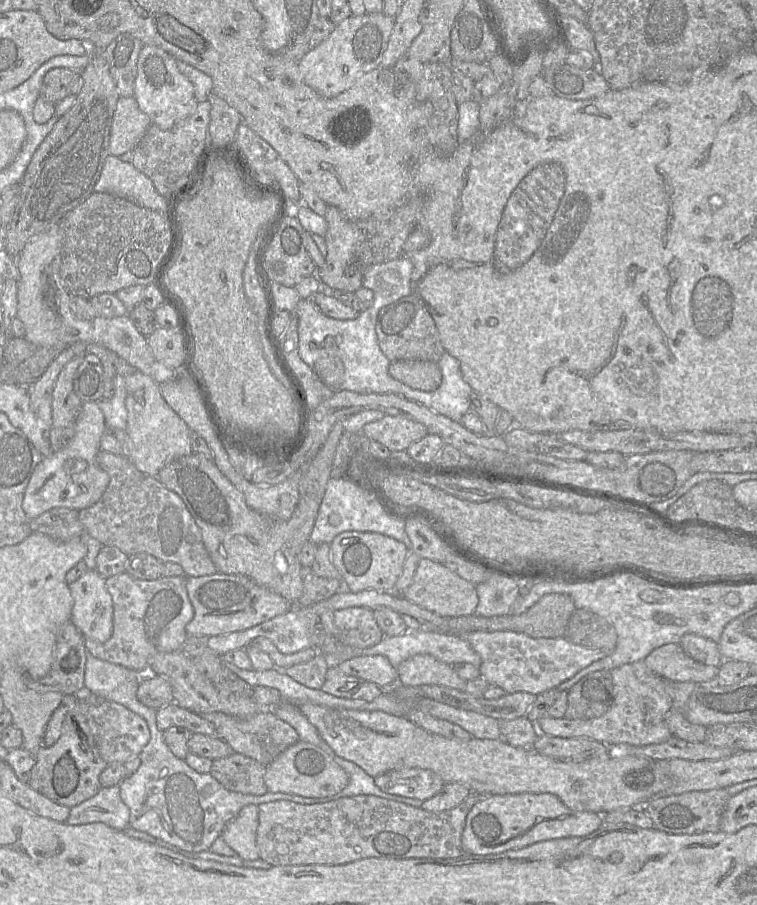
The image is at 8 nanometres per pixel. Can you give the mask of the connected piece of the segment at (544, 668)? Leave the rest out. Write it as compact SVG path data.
M502 630L492 632L473 631L455 635L459 635L465 639L480 655L480 675L483 676L490 685L498 686L509 694L515 692L528 692L537 696L545 691L557 688L564 681L572 678L580 670L610 654L599 649L588 649L573 644L564 637L532 638L524 633Z

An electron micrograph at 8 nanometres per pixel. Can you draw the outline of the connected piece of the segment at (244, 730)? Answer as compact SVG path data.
M260 710L246 719L216 712L198 715L214 725L218 738L225 741L234 753L249 757L264 766L268 766L287 748L300 741L296 730L277 718L272 710Z

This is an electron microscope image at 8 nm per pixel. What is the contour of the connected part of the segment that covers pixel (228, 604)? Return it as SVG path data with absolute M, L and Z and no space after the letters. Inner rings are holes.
M215 574L186 577L186 589L194 617L186 625L191 636L210 637L243 631L290 611L294 605L272 590L240 574Z

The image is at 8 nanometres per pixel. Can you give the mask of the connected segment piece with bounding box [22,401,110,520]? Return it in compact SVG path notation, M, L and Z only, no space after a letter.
M96 401L83 402L75 421L75 436L66 447L44 456L35 467L24 492L22 508L28 520L56 507L81 510L94 505L105 492L110 477L97 463L100 440L107 431L105 417Z

